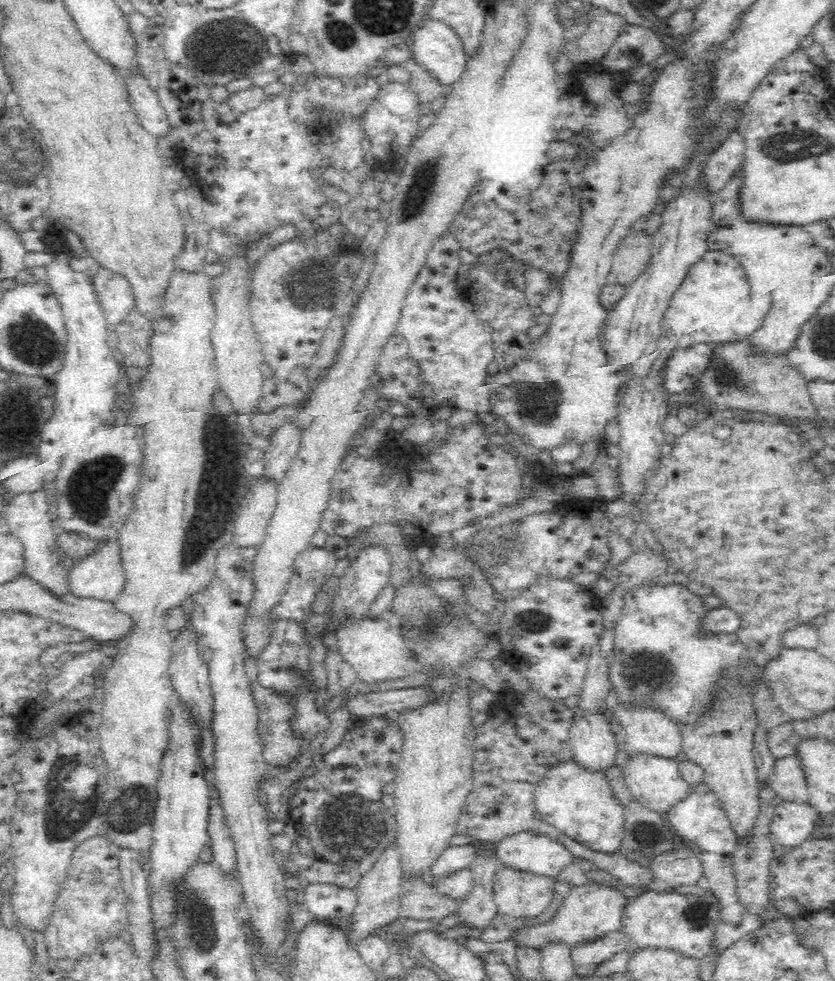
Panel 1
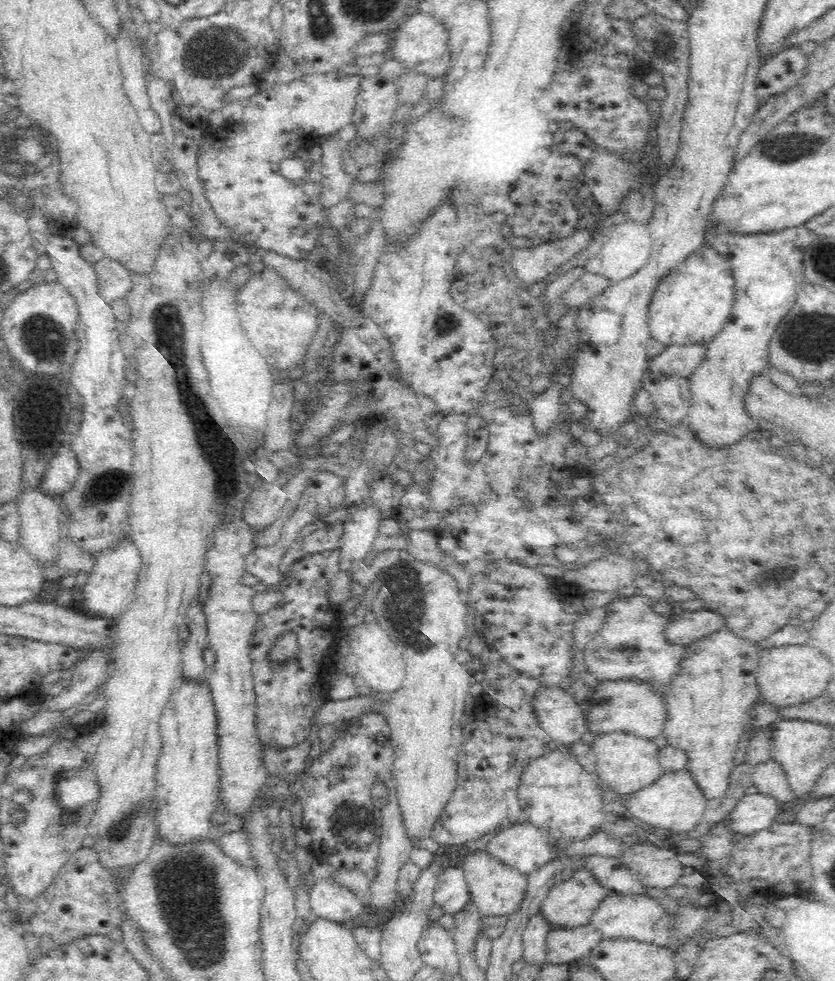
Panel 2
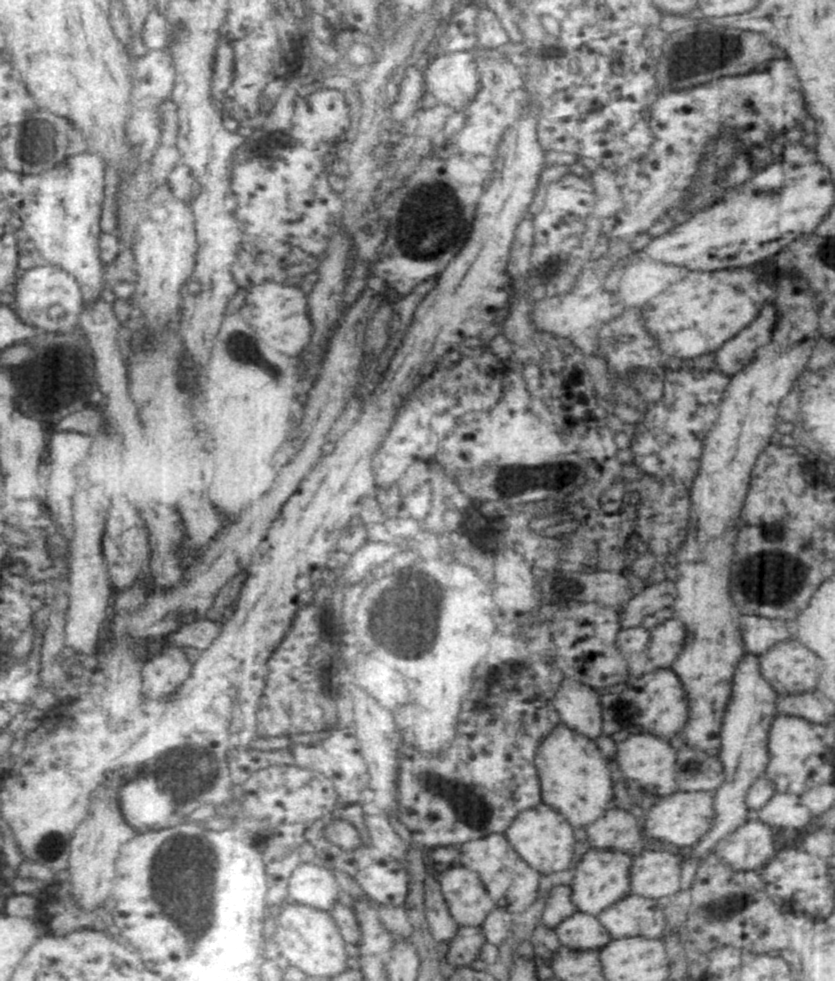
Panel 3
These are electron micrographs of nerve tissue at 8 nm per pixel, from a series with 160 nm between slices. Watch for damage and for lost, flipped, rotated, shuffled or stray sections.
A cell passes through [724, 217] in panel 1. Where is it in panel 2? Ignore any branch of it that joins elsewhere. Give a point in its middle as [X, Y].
[767, 268]

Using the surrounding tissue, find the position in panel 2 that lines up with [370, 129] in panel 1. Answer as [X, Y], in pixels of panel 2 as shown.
[351, 125]

